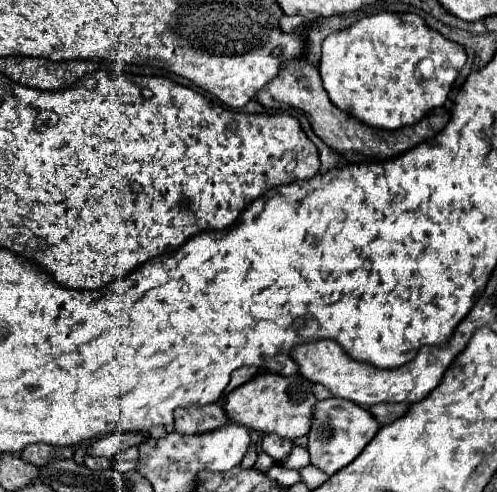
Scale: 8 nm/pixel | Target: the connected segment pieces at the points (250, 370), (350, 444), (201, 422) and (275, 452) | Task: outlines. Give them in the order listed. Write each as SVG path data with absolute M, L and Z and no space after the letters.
M242 367L242 369L236 369L236 371L232 373L232 377L230 377L230 383L228 383L228 387L224 389L224 393L230 393L230 391L234 391L236 387L248 383L256 373L258 373L256 367Z
M326 399L320 401L314 407L314 421L308 433L308 451L310 451L310 463L316 465L326 475L334 475L336 471L344 469L348 463L352 463L360 451L372 441L380 425L376 419L360 405L346 401L346 399Z
M220 401L208 403L208 405L188 405L176 409L174 425L178 433L184 435L196 435L196 433L206 433L222 427L228 423L228 415L222 407Z
M268 433L262 439L262 451L266 451L276 463L280 459L284 459L290 453L290 449L292 449L292 441L290 439L282 439L276 433Z

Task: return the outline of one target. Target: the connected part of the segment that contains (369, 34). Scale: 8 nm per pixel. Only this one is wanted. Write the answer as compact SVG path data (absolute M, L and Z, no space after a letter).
M380 11L324 39L320 75L338 109L378 129L400 129L446 103L464 63L464 47L428 29L420 15Z

